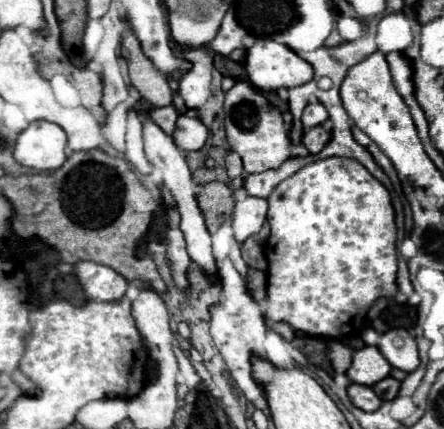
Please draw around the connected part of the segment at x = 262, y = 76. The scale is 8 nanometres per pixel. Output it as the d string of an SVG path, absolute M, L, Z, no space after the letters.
M255 40L251 48L245 50L243 66L247 70L249 82L259 90L277 90L277 88L293 88L309 82L313 78L313 68L309 62L299 58L291 48L275 42L275 40Z

